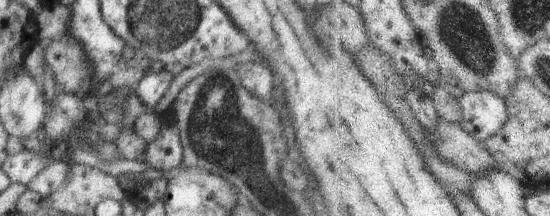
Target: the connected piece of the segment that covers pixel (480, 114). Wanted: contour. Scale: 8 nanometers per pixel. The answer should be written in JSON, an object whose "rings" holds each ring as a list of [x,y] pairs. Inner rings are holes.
{"rings":[[[487,90],[467,91],[462,98],[459,99],[462,105],[462,126],[479,141],[485,141],[498,132],[504,130],[504,126],[509,120],[509,110],[507,99],[498,96],[495,92]]]}

